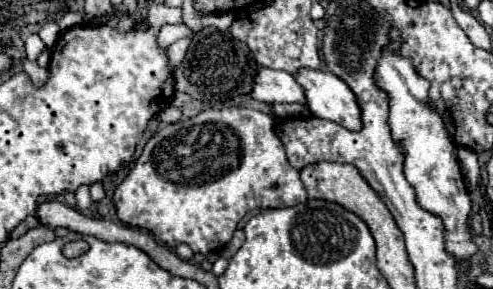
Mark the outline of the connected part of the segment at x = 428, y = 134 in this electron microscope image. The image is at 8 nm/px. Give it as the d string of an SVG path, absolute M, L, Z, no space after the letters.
M398 34L390 38L390 44L382 50L382 56L378 60L376 78L378 86L388 92L390 96L390 128L396 142L400 142L406 150L404 160L404 174L406 180L414 186L418 204L432 212L434 216L440 216L446 226L446 244L448 252L458 260L468 260L476 254L476 244L472 242L470 230L468 230L468 216L472 212L472 200L468 196L468 190L464 186L464 178L458 166L458 158L454 154L454 144L446 136L442 118L428 108L428 88L430 82L426 82L412 66L410 58L394 56L394 50L400 46Z

